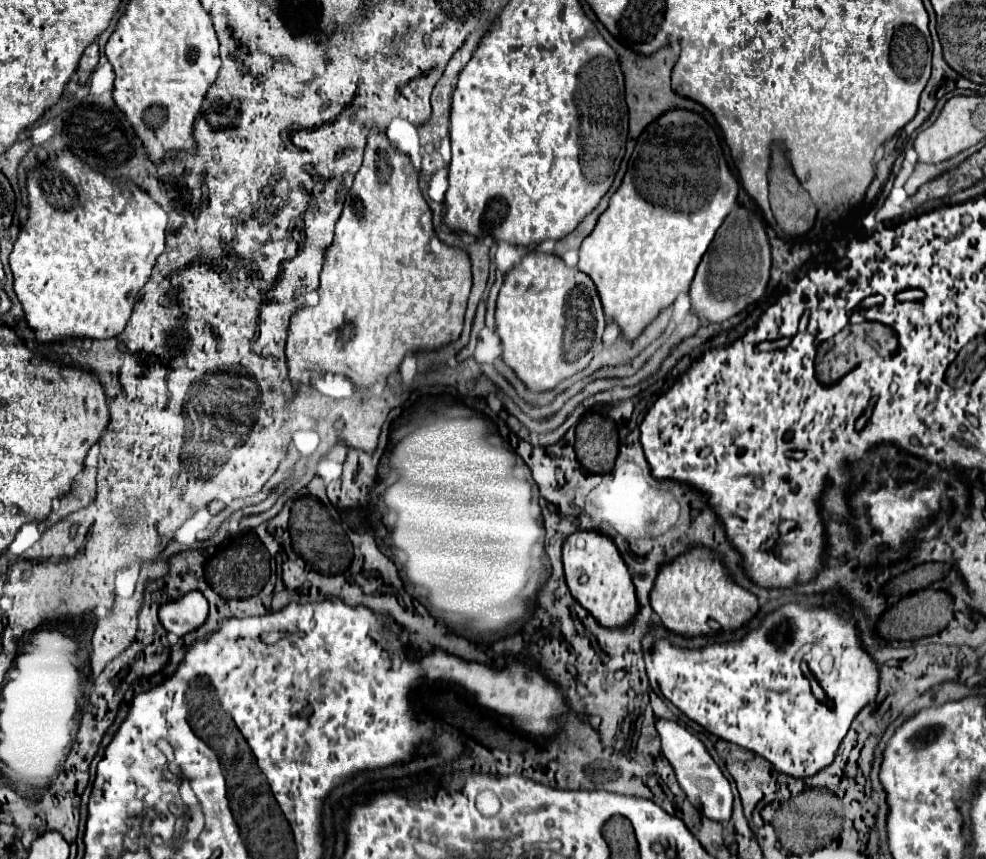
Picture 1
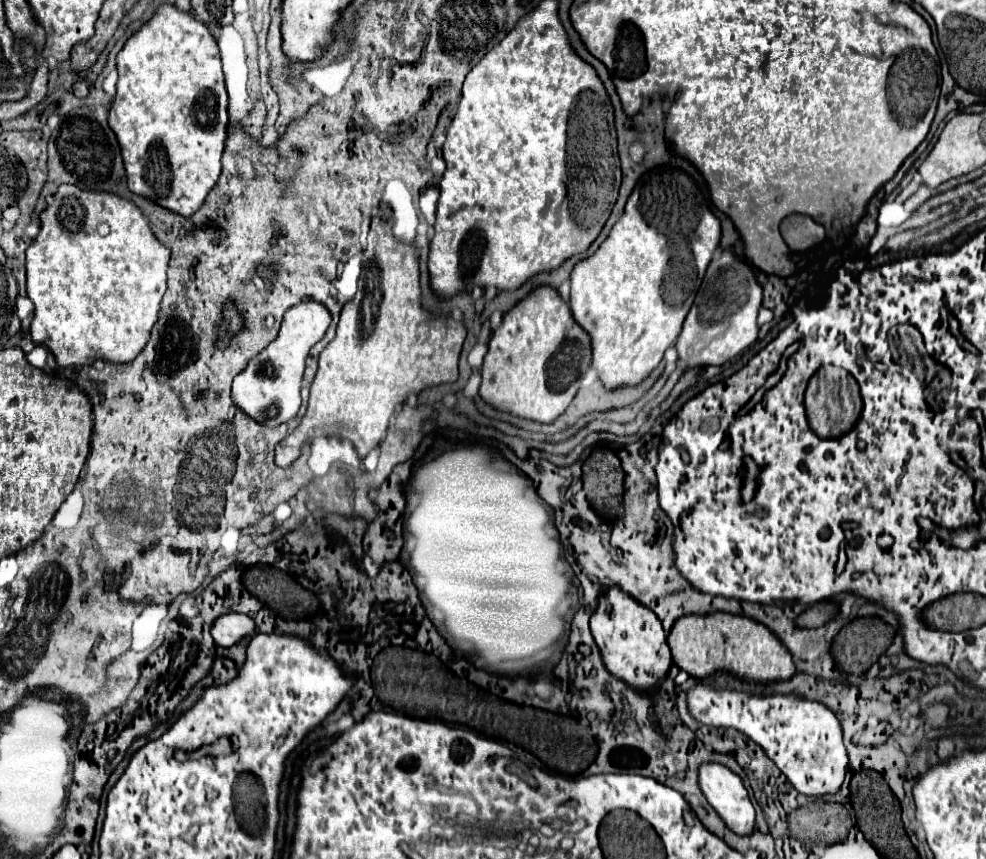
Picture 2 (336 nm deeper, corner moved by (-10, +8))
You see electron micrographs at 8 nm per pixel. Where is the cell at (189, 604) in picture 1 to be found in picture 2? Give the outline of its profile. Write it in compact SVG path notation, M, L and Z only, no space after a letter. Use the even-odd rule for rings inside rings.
M224 614L220 616L214 626L212 626L212 638L218 646L222 648L230 648L234 644L238 644L242 638L254 634L256 630L256 622L254 618L246 616L246 614Z

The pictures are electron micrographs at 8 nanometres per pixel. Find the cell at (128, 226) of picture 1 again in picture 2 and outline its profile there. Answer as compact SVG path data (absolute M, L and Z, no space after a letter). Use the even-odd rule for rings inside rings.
M62 184L58 188L58 192L54 194L52 204L40 214L40 222L42 222L40 234L30 244L30 248L26 250L26 272L28 272L26 274L26 280L28 280L26 286L28 286L28 298L34 302L34 318L30 324L30 336L32 336L34 344L46 346L54 354L56 364L62 368L88 366L94 360L108 360L114 364L132 362L140 354L140 350L148 344L150 330L158 320L160 302L162 302L162 296L166 292L166 268L168 268L168 260L170 260L170 250L156 240L156 236L150 230L148 218L142 214L140 208L136 208L130 200L124 200L124 198L110 194L110 192L86 192L86 190L80 190L78 186Z

